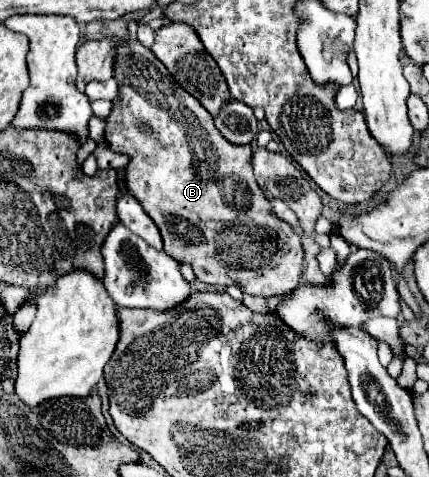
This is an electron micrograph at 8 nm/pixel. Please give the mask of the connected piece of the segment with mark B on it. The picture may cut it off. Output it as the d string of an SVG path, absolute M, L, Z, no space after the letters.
M125 40L117 46L113 76L119 80L119 92L123 98L107 118L105 140L113 152L131 158L127 166L127 188L159 226L165 252L177 262L191 264L197 280L209 286L235 284L241 292L263 298L281 298L293 292L303 274L305 250L299 244L293 226L273 214L269 200L255 184L251 164L253 146L229 144L229 140L217 132L213 116L199 104L199 100L185 92L153 52L137 40Z

